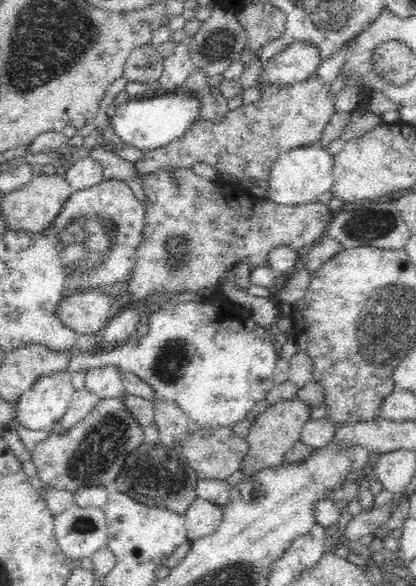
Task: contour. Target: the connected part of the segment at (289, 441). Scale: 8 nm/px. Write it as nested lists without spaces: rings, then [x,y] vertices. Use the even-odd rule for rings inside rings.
[[[295,396],[293,399],[269,405],[265,412],[251,419],[251,427],[246,437],[249,450],[242,462],[245,477],[260,473],[265,469],[283,466],[286,453],[300,440],[301,430],[310,420],[310,415],[311,407]]]

